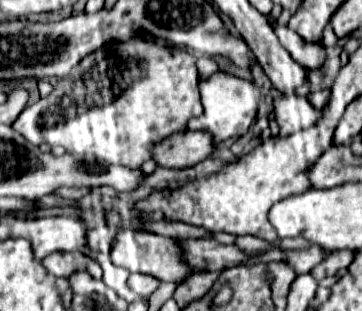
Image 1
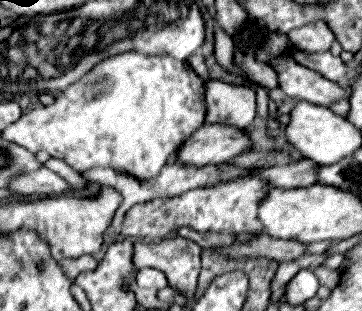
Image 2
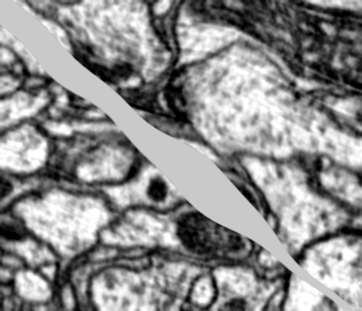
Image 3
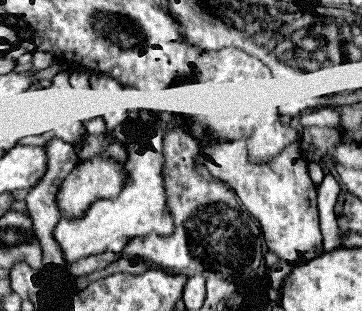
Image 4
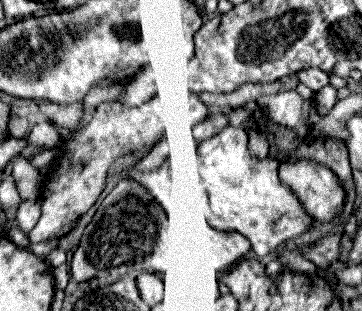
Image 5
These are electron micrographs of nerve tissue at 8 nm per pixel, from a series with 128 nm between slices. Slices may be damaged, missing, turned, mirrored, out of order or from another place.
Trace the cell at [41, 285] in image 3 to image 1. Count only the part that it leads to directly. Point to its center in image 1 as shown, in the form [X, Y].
[305, 288]

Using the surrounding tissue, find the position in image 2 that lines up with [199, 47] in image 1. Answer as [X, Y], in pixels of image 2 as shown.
[193, 43]

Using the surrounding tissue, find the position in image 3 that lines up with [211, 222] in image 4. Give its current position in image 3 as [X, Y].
[197, 225]

